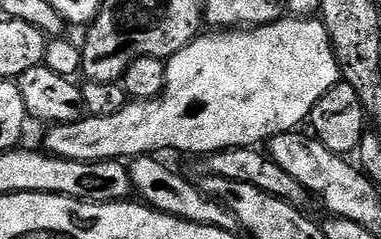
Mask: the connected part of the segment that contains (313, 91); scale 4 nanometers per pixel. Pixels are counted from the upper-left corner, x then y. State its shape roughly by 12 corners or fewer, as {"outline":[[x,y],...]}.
{"outline":[[318,18],[199,35],[154,100],[47,127],[76,162],[252,148],[339,83]]}

